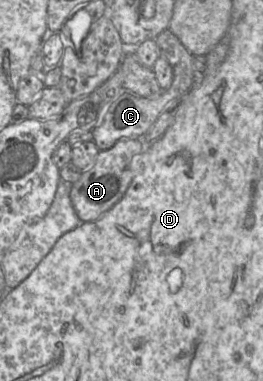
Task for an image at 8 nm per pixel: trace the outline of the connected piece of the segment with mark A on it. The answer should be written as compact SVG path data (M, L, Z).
M143 137L122 138L112 147L99 150L93 164L82 170L80 178L70 186L70 199L80 223L99 219L121 199L140 169L147 144Z

